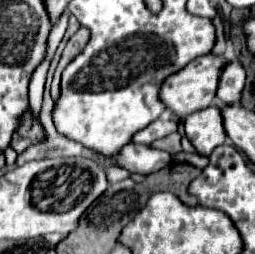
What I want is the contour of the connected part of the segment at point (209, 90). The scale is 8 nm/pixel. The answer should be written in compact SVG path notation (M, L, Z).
M202 55L202 57L194 59L182 71L178 71L172 77L166 79L166 83L162 85L162 91L160 91L160 99L178 117L186 117L186 115L190 115L194 111L206 109L216 99L218 79L220 79L220 73L226 67L226 63L228 63L228 59L224 55Z

